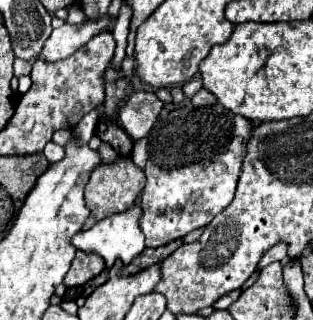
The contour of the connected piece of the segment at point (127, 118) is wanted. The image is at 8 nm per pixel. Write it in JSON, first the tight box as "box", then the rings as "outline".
{"box":[118,90,164,140],"outline":[[[140,90],[128,98],[126,106],[118,114],[118,120],[132,140],[140,140],[152,130],[162,106],[164,104],[154,96],[154,92]]]}

